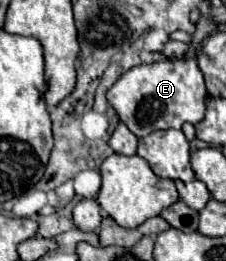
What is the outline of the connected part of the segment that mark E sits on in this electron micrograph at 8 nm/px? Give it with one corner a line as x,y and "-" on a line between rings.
195,53
185,59
163,59
125,71
107,91
109,105
137,137
147,137
157,129
181,129
183,123
197,125
207,109
207,89
197,57

